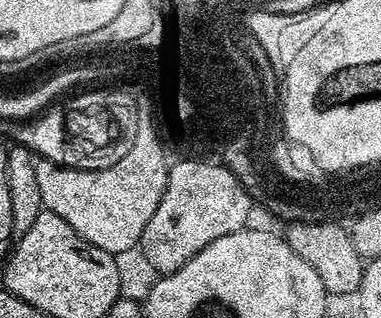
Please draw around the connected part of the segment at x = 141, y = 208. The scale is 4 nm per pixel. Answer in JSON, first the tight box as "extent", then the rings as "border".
{"extent":[36,124,169,254],"border":[[[139,124],[132,151],[105,169],[69,169],[69,164],[39,160],[36,180],[43,206],[60,215],[82,238],[104,251],[116,254],[139,244],[142,232],[160,204],[169,179],[164,141],[153,124]]]}

